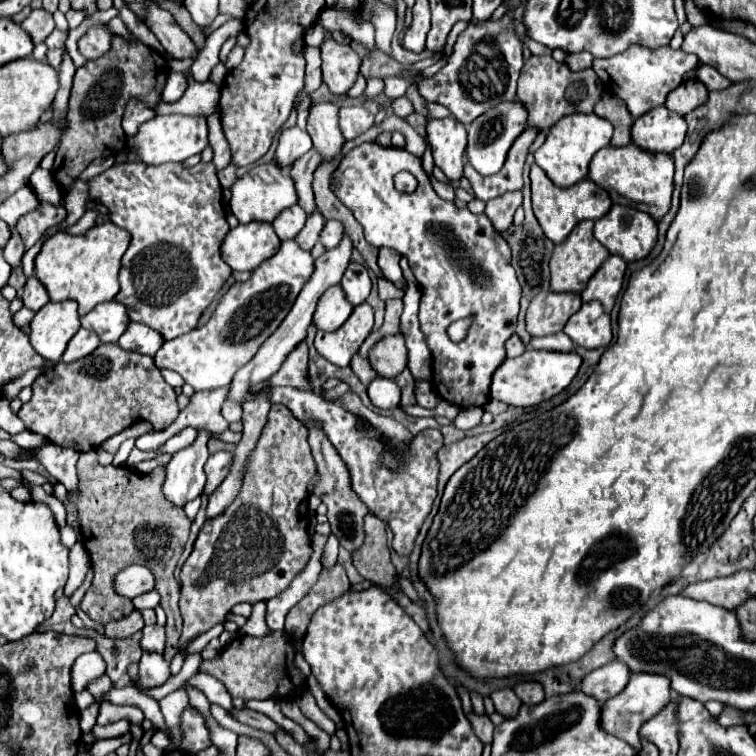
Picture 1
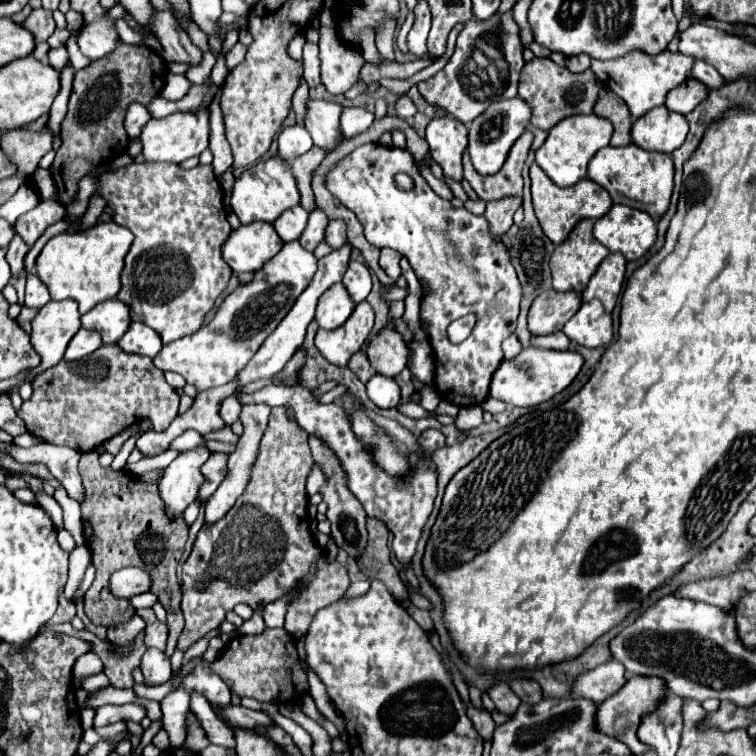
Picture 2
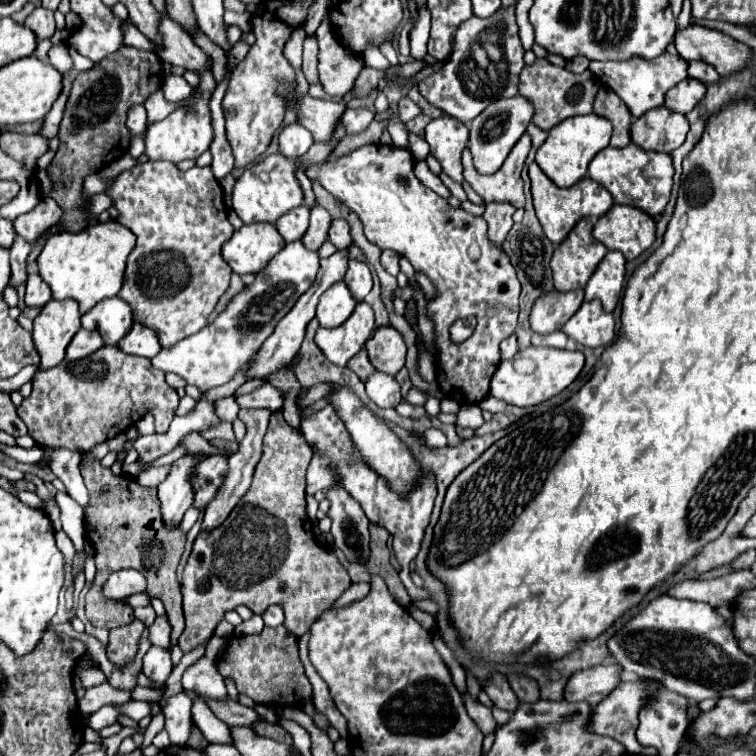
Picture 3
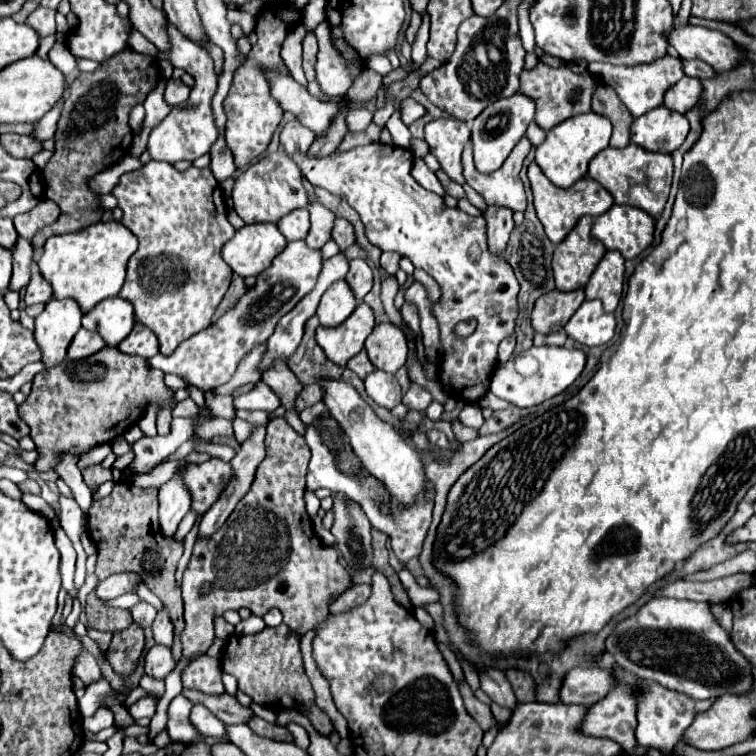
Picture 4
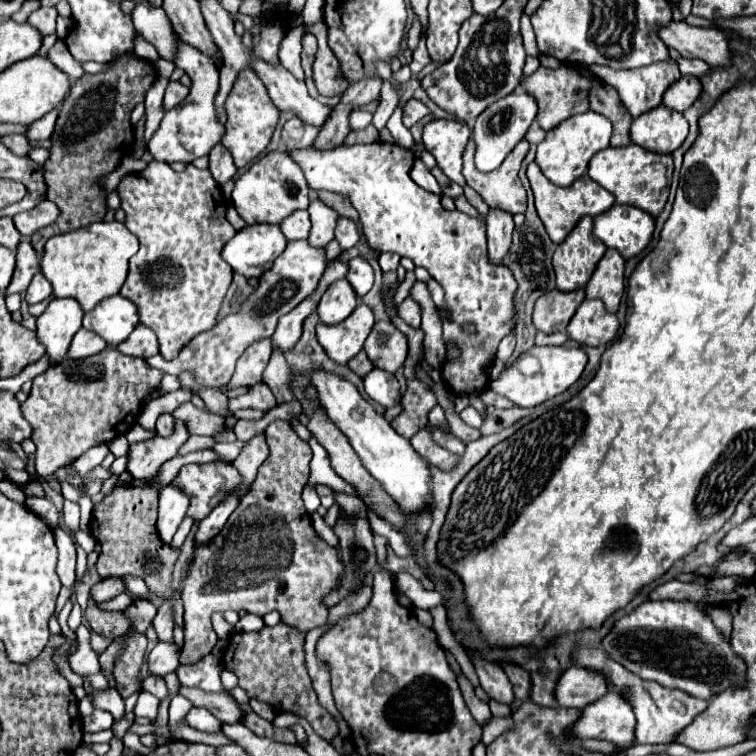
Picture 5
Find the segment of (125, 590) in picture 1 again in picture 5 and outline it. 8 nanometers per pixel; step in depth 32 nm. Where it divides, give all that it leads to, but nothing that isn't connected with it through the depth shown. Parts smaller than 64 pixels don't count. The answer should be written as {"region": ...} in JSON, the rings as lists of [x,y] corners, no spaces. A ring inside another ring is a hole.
{"region":[[[110,576],[110,578],[104,578],[104,580],[96,582],[90,590],[90,596],[96,602],[104,602],[104,600],[110,600],[110,598],[122,594],[124,590],[126,590],[124,578],[122,576]]]}

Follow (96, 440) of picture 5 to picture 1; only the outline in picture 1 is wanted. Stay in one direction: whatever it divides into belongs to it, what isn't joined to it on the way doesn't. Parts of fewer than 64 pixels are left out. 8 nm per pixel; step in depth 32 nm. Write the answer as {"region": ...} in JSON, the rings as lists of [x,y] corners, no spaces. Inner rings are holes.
{"region":[[[100,344],[92,354],[70,364],[58,362],[54,368],[46,370],[34,380],[32,390],[34,394],[30,402],[22,404],[18,412],[26,428],[30,432],[44,436],[52,444],[74,448],[78,452],[88,452],[88,450],[98,448],[104,440],[112,438],[114,434],[122,432],[124,428],[140,420],[148,420],[154,426],[154,430],[164,430],[176,420],[180,412],[178,402],[176,402],[176,392],[170,384],[166,384],[154,360],[138,352],[122,350],[118,344]]]}

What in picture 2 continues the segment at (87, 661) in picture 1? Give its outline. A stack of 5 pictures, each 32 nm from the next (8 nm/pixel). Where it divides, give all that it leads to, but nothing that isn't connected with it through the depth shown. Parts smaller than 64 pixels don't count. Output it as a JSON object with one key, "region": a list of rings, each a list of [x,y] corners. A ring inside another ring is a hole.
{"region":[[[88,652],[88,654],[80,656],[80,658],[76,660],[72,672],[72,674],[74,674],[75,689],[81,688],[82,681],[86,676],[98,674],[103,672],[103,670],[103,664],[98,660],[98,656],[96,656],[96,654]]]}

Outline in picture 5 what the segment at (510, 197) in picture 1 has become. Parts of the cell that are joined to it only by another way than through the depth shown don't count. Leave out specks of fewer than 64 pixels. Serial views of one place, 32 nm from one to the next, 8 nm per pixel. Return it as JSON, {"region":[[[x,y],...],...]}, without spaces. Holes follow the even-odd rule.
{"region":[[[490,210],[490,214],[486,216],[486,226],[488,226],[488,256],[492,264],[502,264],[502,258],[506,256],[512,244],[514,230],[512,216],[504,210]]]}

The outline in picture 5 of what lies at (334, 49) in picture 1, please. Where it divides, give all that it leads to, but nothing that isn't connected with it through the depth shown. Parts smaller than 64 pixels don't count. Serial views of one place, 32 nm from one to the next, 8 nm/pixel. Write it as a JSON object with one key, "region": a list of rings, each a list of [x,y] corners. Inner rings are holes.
{"region":[[[324,22],[304,24],[304,32],[314,34],[318,40],[318,52],[316,52],[316,60],[312,66],[312,72],[314,72],[312,80],[316,84],[318,94],[320,96],[340,96],[348,88],[348,82],[340,78],[340,62],[336,62],[336,56],[328,46],[326,24]]]}

